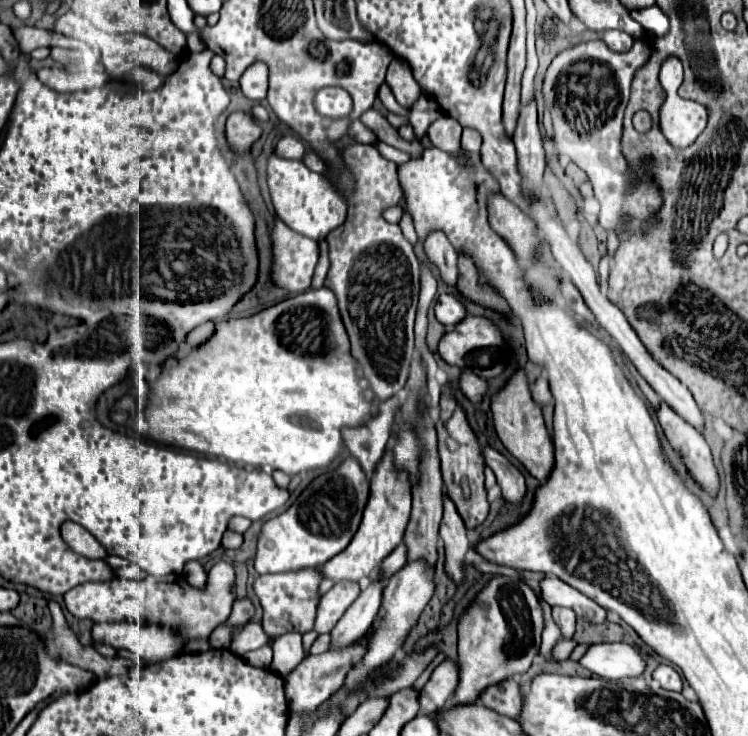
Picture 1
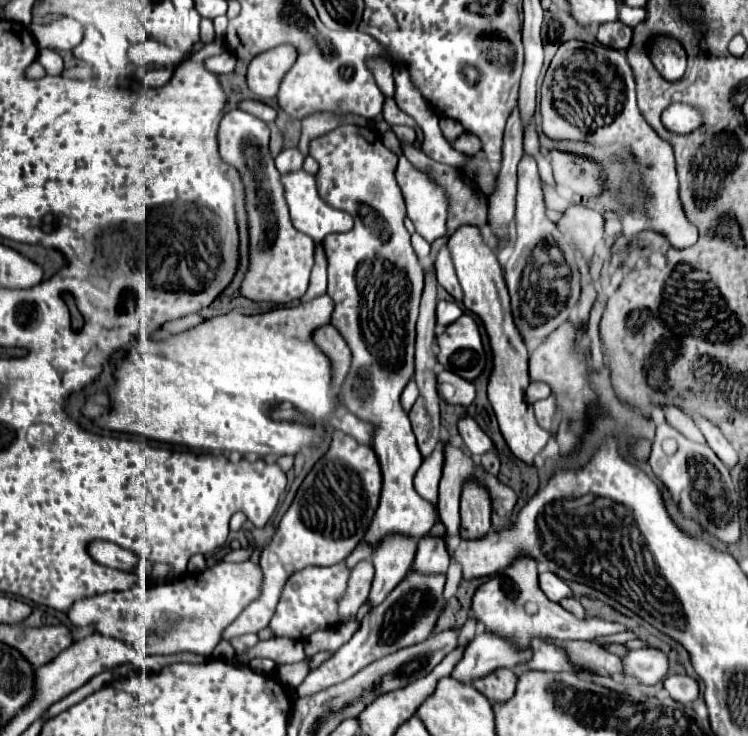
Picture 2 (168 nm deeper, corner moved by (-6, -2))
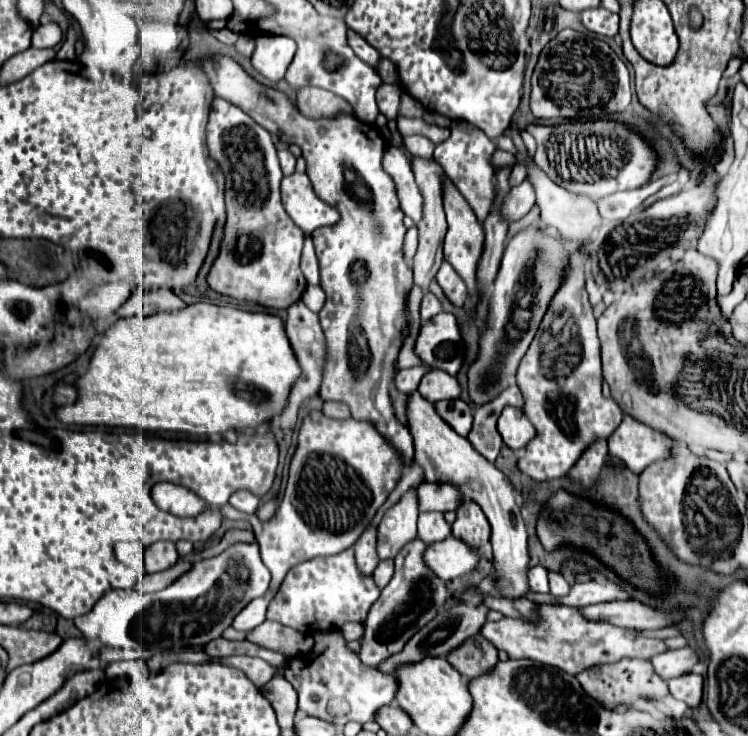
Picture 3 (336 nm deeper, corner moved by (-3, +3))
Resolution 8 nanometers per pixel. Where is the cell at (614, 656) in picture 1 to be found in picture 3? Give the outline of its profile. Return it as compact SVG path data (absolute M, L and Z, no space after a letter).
M681 648L681 650L667 650L663 654L657 654L653 658L655 672L663 678L677 678L681 674L689 674L693 666L699 662L699 656L691 648Z

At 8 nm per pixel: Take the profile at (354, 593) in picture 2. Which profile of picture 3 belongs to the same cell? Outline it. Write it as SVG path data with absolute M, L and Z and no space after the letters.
M369 526L361 538L355 542L355 558L357 558L357 566L361 572L365 574L371 574L377 564L379 564L379 558L377 558L377 528L375 526Z

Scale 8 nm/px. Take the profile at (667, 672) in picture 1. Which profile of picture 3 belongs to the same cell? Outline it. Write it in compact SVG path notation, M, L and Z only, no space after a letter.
M685 674L669 680L669 692L687 706L697 708L703 698L703 678L699 674Z

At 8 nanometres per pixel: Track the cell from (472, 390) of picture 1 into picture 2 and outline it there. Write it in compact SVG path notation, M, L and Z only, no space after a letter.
M440 371L438 373L438 391L446 403L464 405L468 407L474 401L474 385L468 379L462 379L454 371Z

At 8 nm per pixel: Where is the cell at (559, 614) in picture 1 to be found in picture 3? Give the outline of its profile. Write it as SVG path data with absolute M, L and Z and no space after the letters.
M549 570L549 588L553 596L565 596L569 592L567 580L559 572L553 572L553 570Z

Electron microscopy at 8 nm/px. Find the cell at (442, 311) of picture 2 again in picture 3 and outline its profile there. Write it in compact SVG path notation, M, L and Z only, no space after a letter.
M425 294L423 300L421 300L421 308L419 308L419 314L421 314L421 322L425 320L431 320L435 314L441 312L441 304L439 300L433 296L433 294Z

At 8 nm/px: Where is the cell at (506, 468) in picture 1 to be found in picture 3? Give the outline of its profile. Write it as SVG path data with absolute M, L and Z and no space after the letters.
M457 398L457 400L435 402L435 410L461 436L467 436L469 434L471 424L473 424L473 414L471 414L471 408L463 400Z

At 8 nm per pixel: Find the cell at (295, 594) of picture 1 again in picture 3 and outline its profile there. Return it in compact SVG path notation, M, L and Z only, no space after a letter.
M353 548L333 554L311 558L289 570L273 602L267 608L267 620L295 628L305 634L317 630L339 630L345 622L365 622L369 606L381 596L381 588L373 576L361 574L355 564Z

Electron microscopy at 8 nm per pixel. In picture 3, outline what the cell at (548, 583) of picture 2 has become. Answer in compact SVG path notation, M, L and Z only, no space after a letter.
M535 566L529 570L529 590L533 592L549 592L547 570L543 566Z

